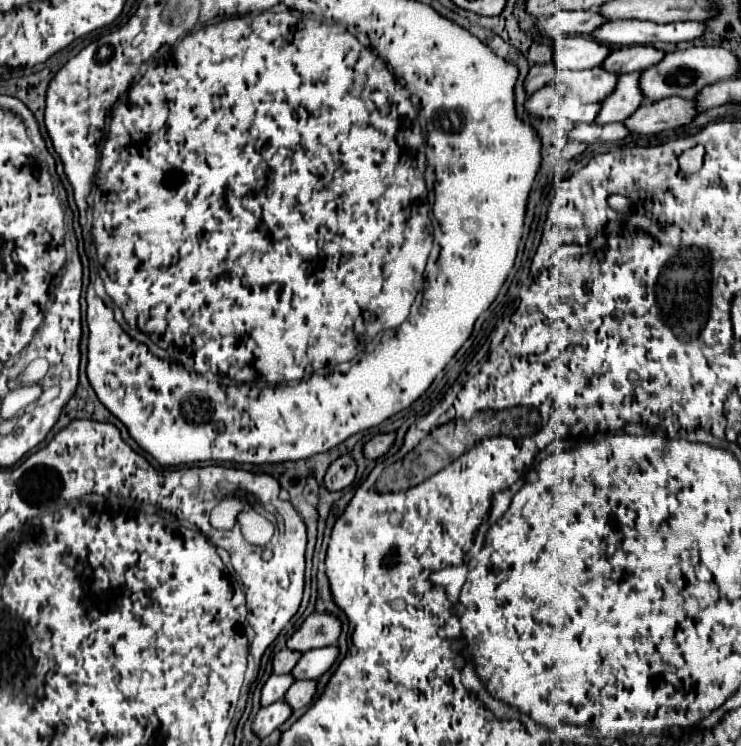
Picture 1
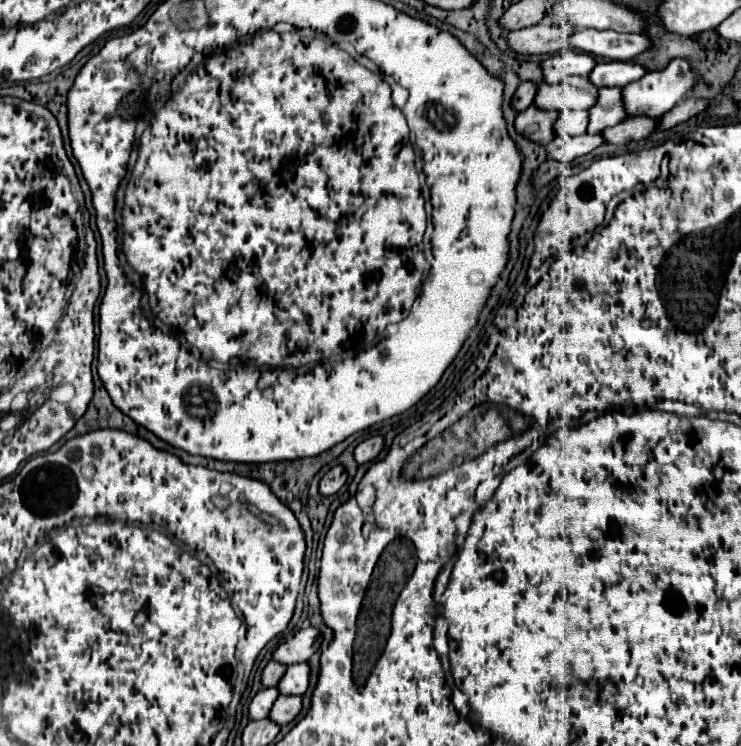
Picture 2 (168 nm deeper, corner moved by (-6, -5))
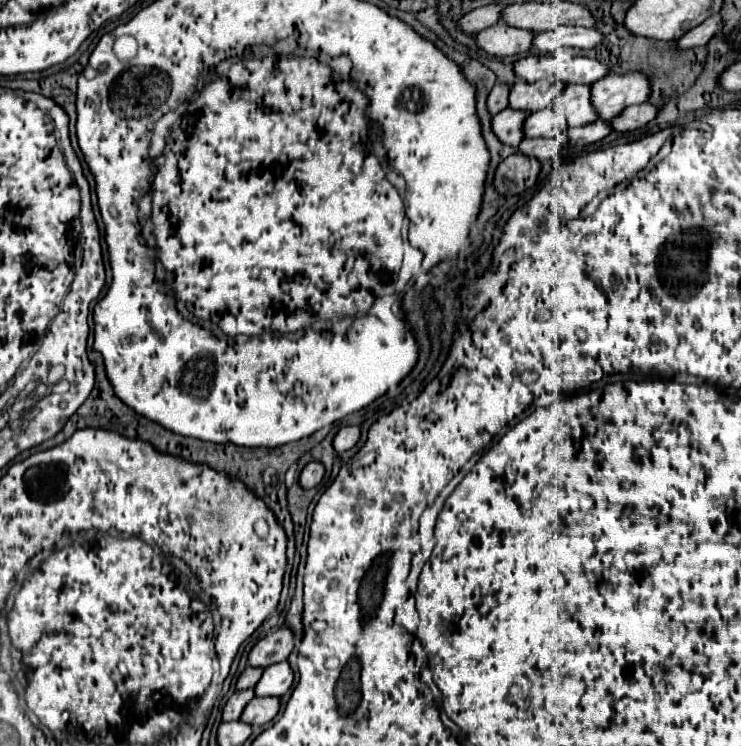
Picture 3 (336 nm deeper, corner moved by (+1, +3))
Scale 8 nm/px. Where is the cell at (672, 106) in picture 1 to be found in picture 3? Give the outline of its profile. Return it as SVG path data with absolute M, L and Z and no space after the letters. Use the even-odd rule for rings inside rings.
M597 119L595 123L589 123L589 125L583 125L583 127L575 127L575 129L567 129L567 137L571 139L571 145L573 143L589 145L589 143L605 139L613 131L613 127L609 127L609 123L611 121Z

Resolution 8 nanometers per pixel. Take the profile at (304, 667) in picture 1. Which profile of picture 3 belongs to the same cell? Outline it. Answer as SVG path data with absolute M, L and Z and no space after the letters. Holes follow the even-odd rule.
M281 661L265 669L261 681L255 687L255 695L257 697L281 697L283 693L287 693L291 683L293 683L293 671L289 667L289 661Z

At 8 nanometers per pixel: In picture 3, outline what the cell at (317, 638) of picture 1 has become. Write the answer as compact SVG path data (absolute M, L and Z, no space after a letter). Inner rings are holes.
M283 625L263 637L249 653L249 665L253 667L269 667L273 663L285 661L295 647L295 633L291 627Z

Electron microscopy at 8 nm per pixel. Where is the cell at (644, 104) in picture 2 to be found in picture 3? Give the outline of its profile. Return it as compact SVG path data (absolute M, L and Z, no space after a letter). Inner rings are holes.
M645 73L607 75L591 85L591 103L601 119L615 119L625 107L649 101L649 79Z

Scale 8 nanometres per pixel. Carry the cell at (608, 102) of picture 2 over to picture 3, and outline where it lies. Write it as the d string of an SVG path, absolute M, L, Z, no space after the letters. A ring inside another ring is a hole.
M567 85L557 97L557 105L563 109L569 127L583 127L599 117L593 103L589 103L589 87L585 85Z

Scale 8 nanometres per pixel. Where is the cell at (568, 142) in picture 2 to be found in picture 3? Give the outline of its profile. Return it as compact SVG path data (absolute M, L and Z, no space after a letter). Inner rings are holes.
M523 139L519 151L525 155L535 155L541 161L553 159L559 153L561 139Z

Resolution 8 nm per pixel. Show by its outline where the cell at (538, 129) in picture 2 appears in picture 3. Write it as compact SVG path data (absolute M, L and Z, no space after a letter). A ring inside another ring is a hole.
M507 107L501 113L497 113L493 117L493 131L495 131L495 135L505 145L517 147L517 143L521 143L521 139L525 137L523 131L521 131L521 125L525 123L527 115L529 115L527 111L513 111L511 107Z

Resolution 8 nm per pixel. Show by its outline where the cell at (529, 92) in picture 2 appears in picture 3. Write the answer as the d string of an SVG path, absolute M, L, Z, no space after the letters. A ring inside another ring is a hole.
M495 83L493 91L487 97L487 107L489 107L491 115L497 115L499 111L509 107L509 87L511 85L507 85L507 83Z

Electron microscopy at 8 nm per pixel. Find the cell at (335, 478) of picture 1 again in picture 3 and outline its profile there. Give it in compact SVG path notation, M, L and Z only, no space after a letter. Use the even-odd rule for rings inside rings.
M313 461L313 463L309 463L309 465L303 469L303 473L301 473L301 477L299 477L299 483L301 483L303 489L311 489L311 487L319 485L319 483L323 481L323 477L325 477L325 467L323 467L323 463Z

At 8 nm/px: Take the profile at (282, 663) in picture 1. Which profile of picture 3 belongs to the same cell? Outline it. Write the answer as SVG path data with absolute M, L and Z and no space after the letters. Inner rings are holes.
M247 667L237 681L237 689L249 689L249 687L253 689L261 679L261 675L263 675L263 667Z

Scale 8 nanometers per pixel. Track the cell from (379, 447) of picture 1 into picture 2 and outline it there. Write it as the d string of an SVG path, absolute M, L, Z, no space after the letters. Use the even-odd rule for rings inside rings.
M380 435L368 437L368 439L364 439L362 443L358 443L356 449L354 449L354 459L356 459L356 463L362 465L362 463L368 463L368 461L376 459L376 455L382 451L382 445L384 445L384 439L382 439Z

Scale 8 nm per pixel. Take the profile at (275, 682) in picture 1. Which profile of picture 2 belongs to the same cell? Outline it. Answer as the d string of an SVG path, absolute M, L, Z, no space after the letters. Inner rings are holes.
M260 689L254 695L254 699L250 701L250 705L248 705L248 717L250 717L250 721L268 717L268 711L270 711L272 703L276 701L276 697L278 697L278 689Z

